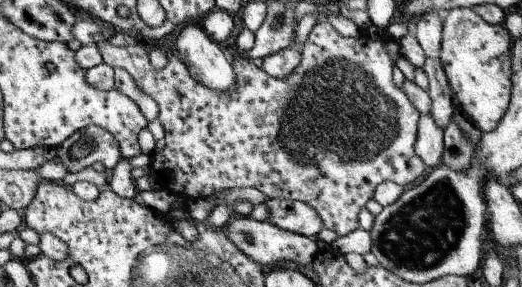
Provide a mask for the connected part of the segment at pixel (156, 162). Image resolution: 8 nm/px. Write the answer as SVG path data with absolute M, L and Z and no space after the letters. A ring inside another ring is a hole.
M317 21L307 34L307 39L301 45L299 64L283 78L273 78L263 69L256 67L249 57L241 54L239 50L227 51L231 68L236 76L236 84L233 83L230 89L226 91L214 91L204 87L199 81L196 81L187 70L185 64L178 56L169 56L166 63L156 69L148 61L148 46L139 40L134 45L114 46L105 39L97 41L95 46L101 55L102 62L110 67L117 66L123 68L129 73L140 91L143 91L151 100L155 101L158 106L158 118L163 130L164 148L154 150L149 156L148 170L153 176L158 188L165 188L171 193L179 194L185 199L204 198L209 199L216 193L225 189L234 189L235 187L253 187L259 192L266 194L269 199L287 199L290 201L303 201L308 204L318 214L324 228L329 228L336 232L337 237L343 236L352 230L359 229L357 223L357 214L365 206L365 202L372 198L375 187L383 181L391 181L395 184L406 188L418 182L427 172L426 164L414 153L414 144L416 143L416 126L420 114L411 104L411 101L405 96L405 93L391 81L391 68L394 64L389 61L389 56L383 50L382 43L389 41L385 29L382 30L381 40L371 40L361 30L354 37L342 37L327 21Z

